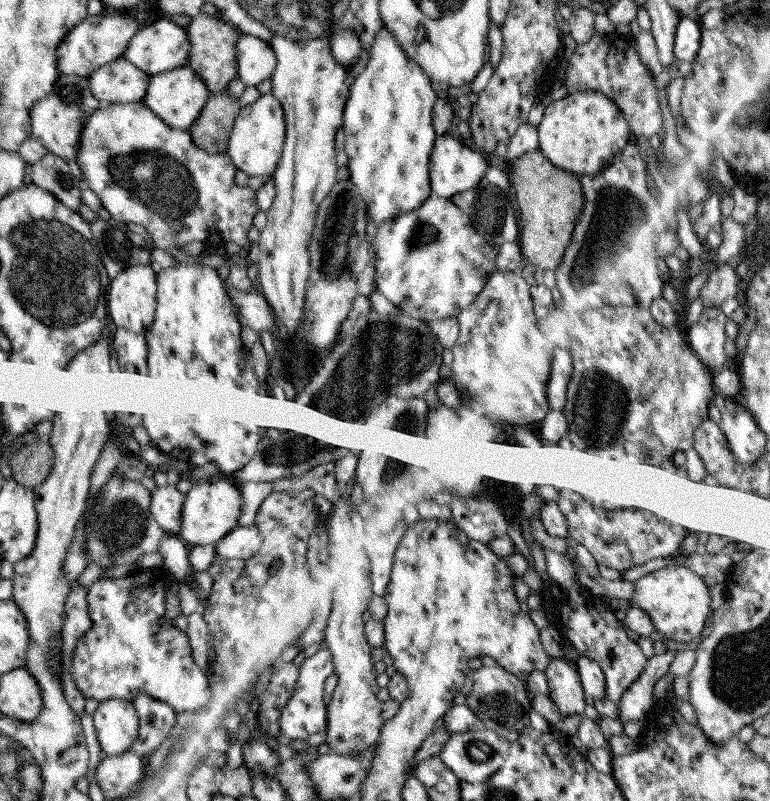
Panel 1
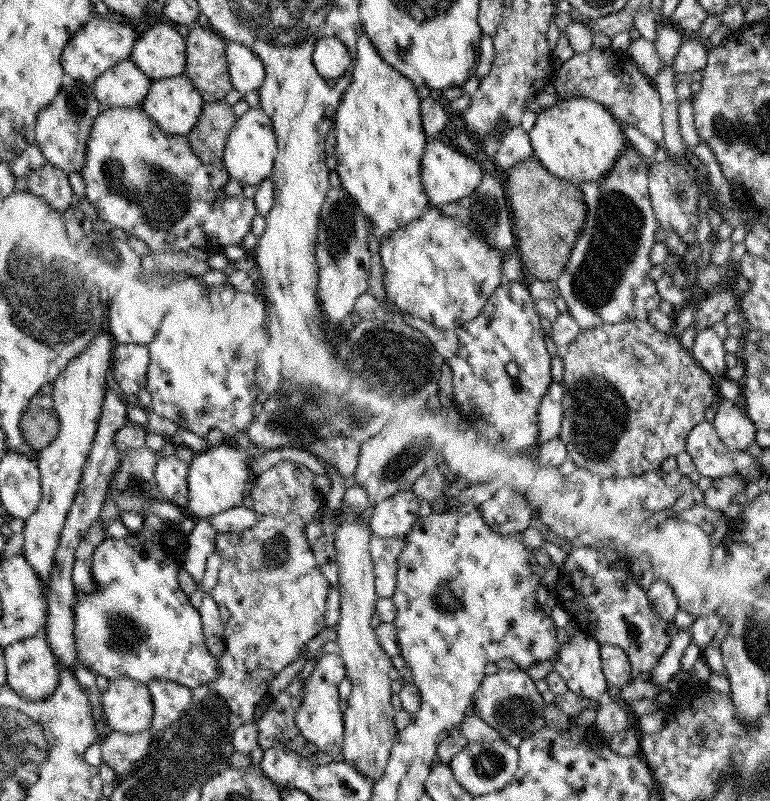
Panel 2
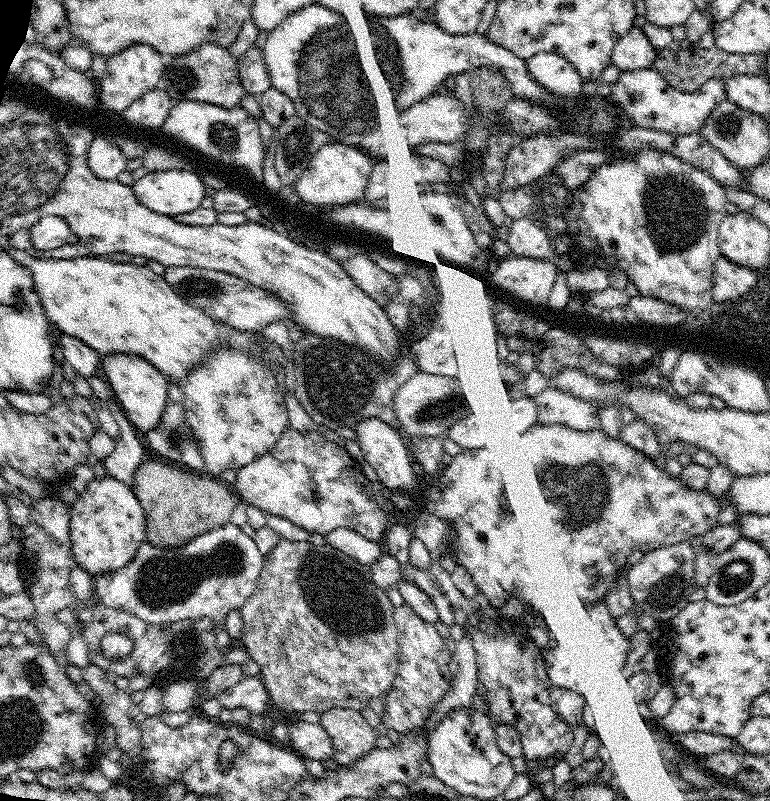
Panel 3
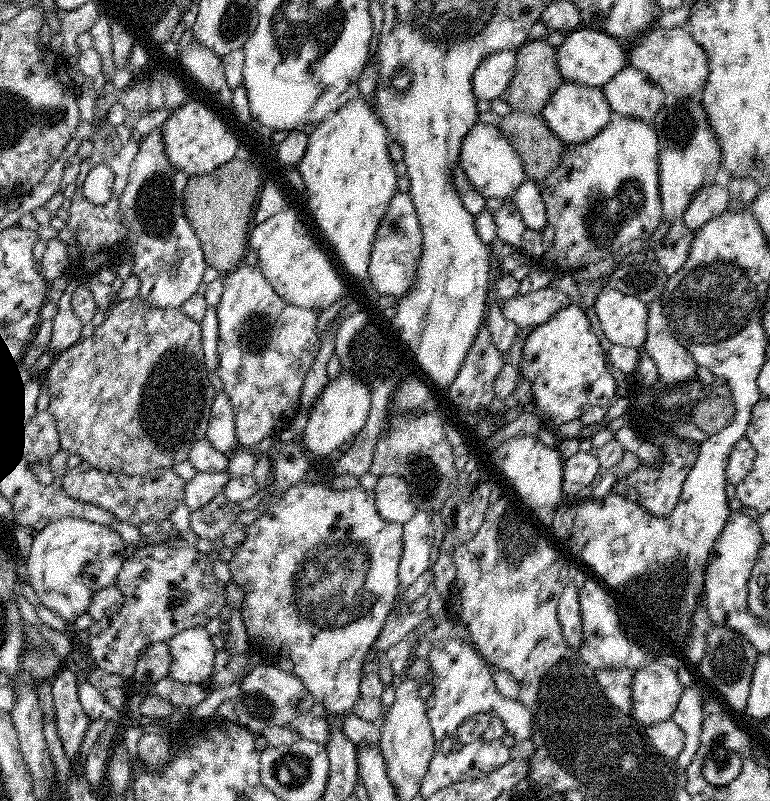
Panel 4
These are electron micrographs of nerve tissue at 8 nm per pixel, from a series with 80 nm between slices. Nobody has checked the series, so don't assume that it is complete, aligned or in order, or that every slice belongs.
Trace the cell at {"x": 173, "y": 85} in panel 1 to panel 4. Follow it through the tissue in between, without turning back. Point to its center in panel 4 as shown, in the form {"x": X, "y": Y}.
{"x": 576, "y": 112}

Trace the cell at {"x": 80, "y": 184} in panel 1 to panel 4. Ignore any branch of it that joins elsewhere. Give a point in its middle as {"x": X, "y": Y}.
{"x": 708, "y": 203}

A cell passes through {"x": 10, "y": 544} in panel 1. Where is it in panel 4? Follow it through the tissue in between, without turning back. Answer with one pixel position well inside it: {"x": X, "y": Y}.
{"x": 740, "y": 462}

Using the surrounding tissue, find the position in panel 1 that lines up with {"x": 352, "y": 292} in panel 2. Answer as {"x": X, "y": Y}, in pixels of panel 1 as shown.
{"x": 350, "y": 287}

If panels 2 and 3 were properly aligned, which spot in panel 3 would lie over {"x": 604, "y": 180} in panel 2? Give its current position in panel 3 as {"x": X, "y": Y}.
{"x": 135, "y": 562}

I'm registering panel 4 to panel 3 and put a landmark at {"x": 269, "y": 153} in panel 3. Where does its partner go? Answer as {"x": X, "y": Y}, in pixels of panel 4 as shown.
{"x": 632, "y": 254}

